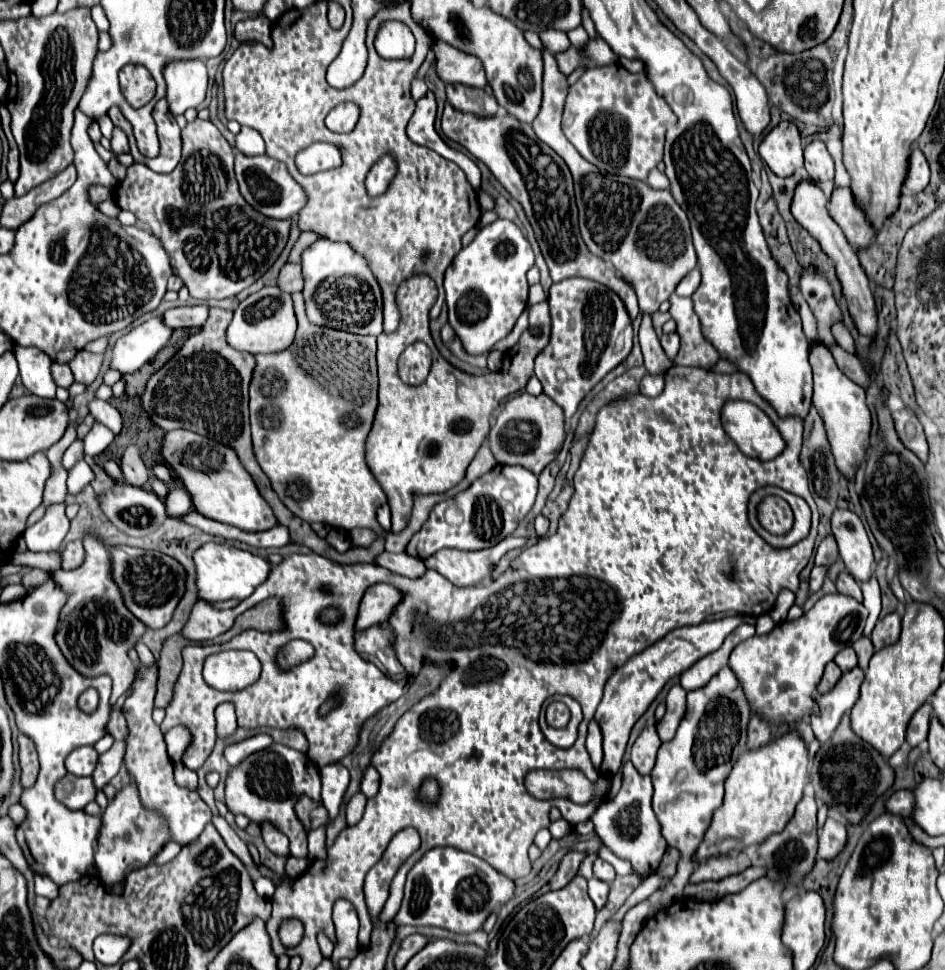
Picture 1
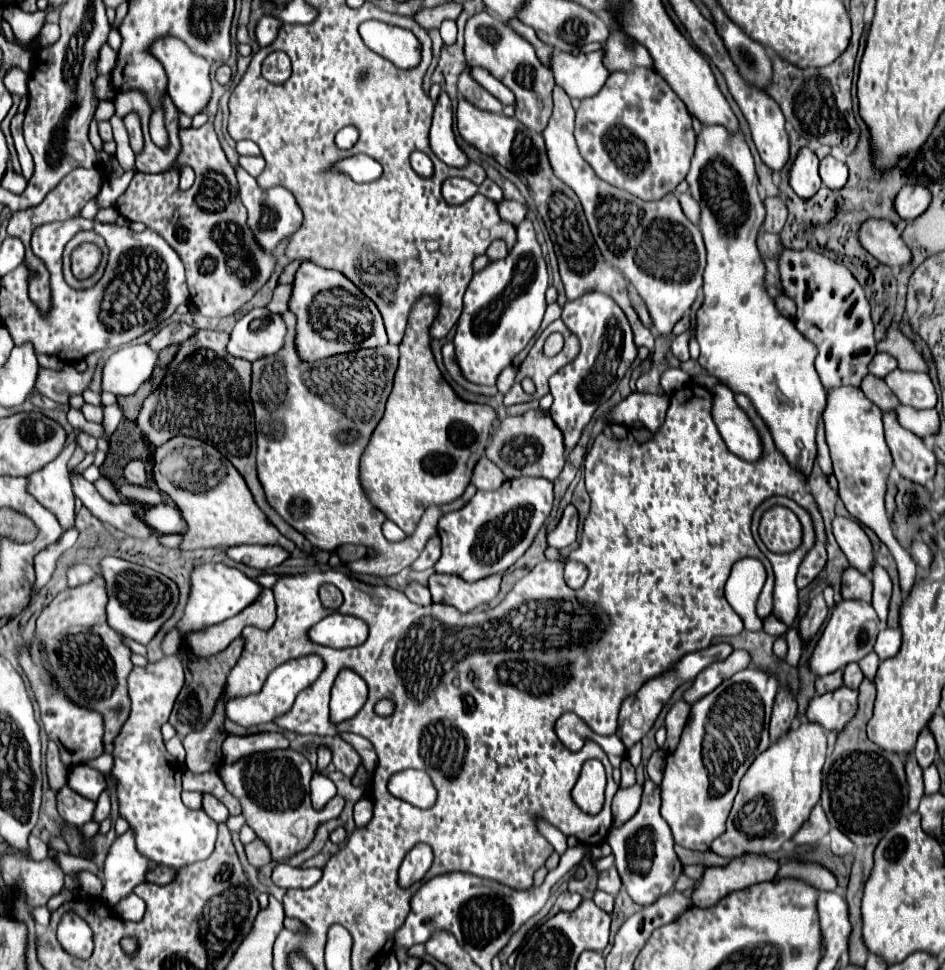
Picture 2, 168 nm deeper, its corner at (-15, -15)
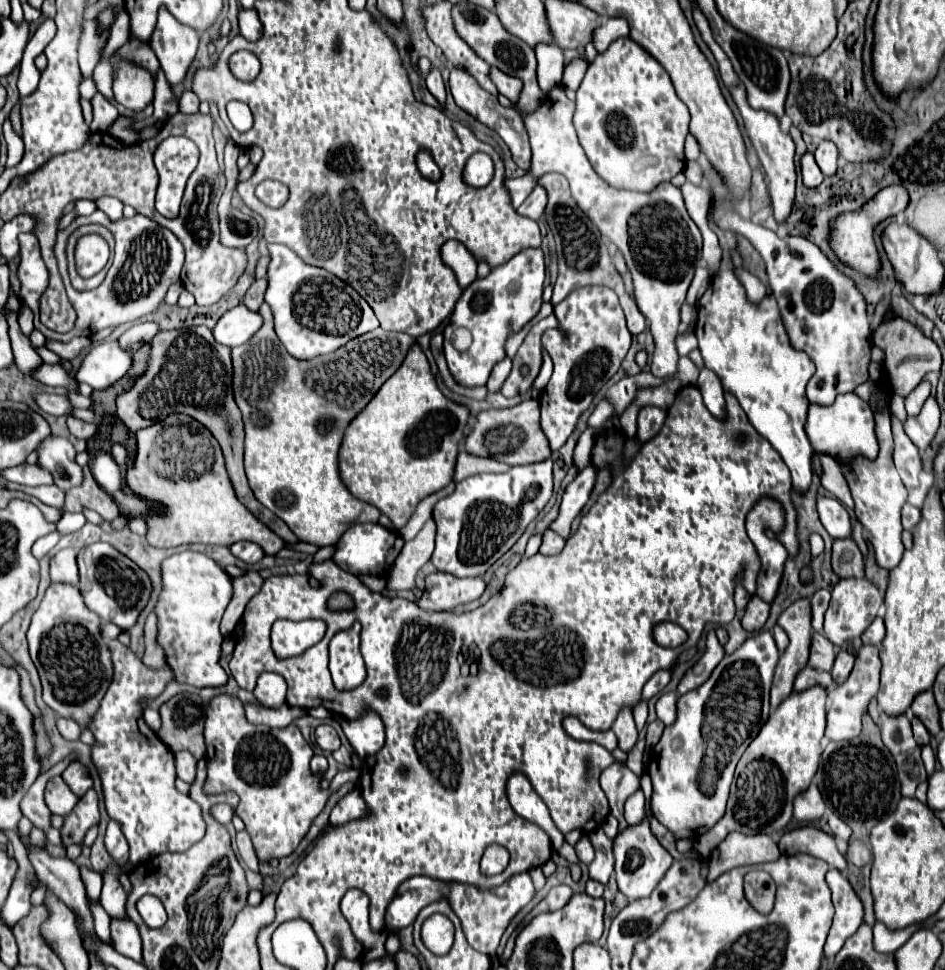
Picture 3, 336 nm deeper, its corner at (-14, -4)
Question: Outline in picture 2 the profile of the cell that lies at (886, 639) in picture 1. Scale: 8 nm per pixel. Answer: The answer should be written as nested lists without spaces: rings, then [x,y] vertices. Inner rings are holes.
[[[885,628],[877,636],[873,652],[879,656],[879,660],[887,660],[887,658],[895,656],[899,652],[899,648],[901,648],[901,632]]]

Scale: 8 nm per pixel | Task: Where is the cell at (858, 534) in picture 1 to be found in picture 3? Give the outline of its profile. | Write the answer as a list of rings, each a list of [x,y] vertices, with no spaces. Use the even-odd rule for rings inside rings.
[[[818,497],[818,513],[822,525],[832,535],[832,539],[852,537],[852,519],[838,499]]]

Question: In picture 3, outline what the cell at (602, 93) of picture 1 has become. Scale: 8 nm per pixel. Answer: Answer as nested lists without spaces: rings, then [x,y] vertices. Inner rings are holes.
[[[618,39],[608,47],[606,53],[598,55],[590,63],[582,85],[576,91],[574,127],[578,139],[594,171],[618,189],[654,191],[662,181],[670,181],[674,175],[684,171],[684,139],[688,135],[688,125],[690,113],[686,105],[678,99],[668,73],[658,61],[654,61],[654,57],[650,57],[650,53],[642,51],[642,47],[632,39]]]

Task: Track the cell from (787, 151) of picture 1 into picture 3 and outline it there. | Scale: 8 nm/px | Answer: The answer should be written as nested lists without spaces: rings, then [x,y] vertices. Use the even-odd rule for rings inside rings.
[[[804,153],[800,159],[800,167],[802,167],[802,181],[806,187],[818,187],[824,179],[820,167],[816,165],[816,159],[812,153]]]

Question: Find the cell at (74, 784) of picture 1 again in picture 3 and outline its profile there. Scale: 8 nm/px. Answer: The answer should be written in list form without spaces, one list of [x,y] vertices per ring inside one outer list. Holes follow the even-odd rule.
[[[54,777],[46,785],[46,805],[54,815],[68,815],[74,805],[78,803],[78,795],[68,789],[66,781],[62,777]]]

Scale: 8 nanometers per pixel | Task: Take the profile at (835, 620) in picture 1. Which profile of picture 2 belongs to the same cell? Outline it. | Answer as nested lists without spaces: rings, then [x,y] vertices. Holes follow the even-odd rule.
[[[841,600],[835,604],[829,622],[813,650],[813,656],[809,660],[811,672],[815,676],[825,676],[829,672],[835,672],[839,668],[845,668],[849,662],[859,662],[865,654],[873,650],[875,638],[879,634],[877,628],[877,612],[869,602],[863,600]]]

